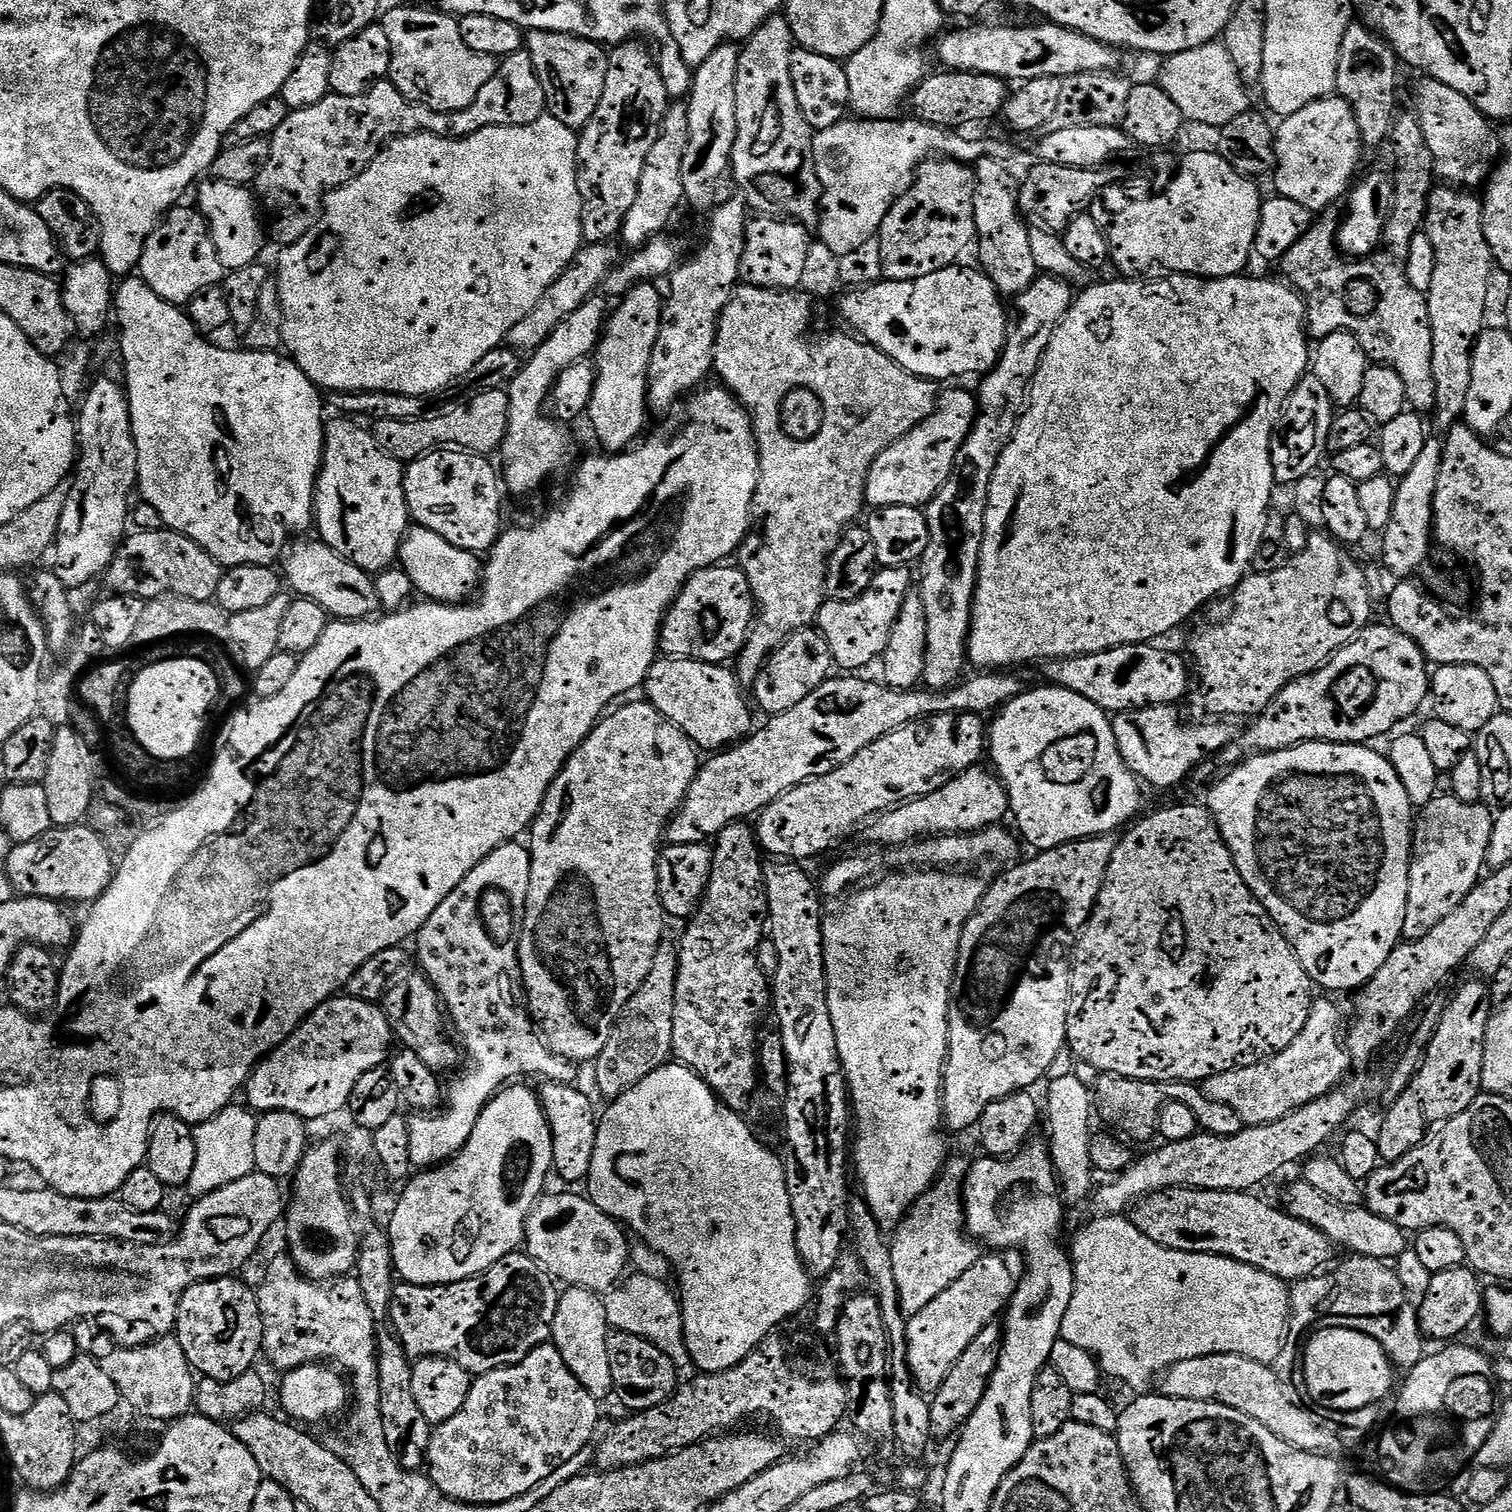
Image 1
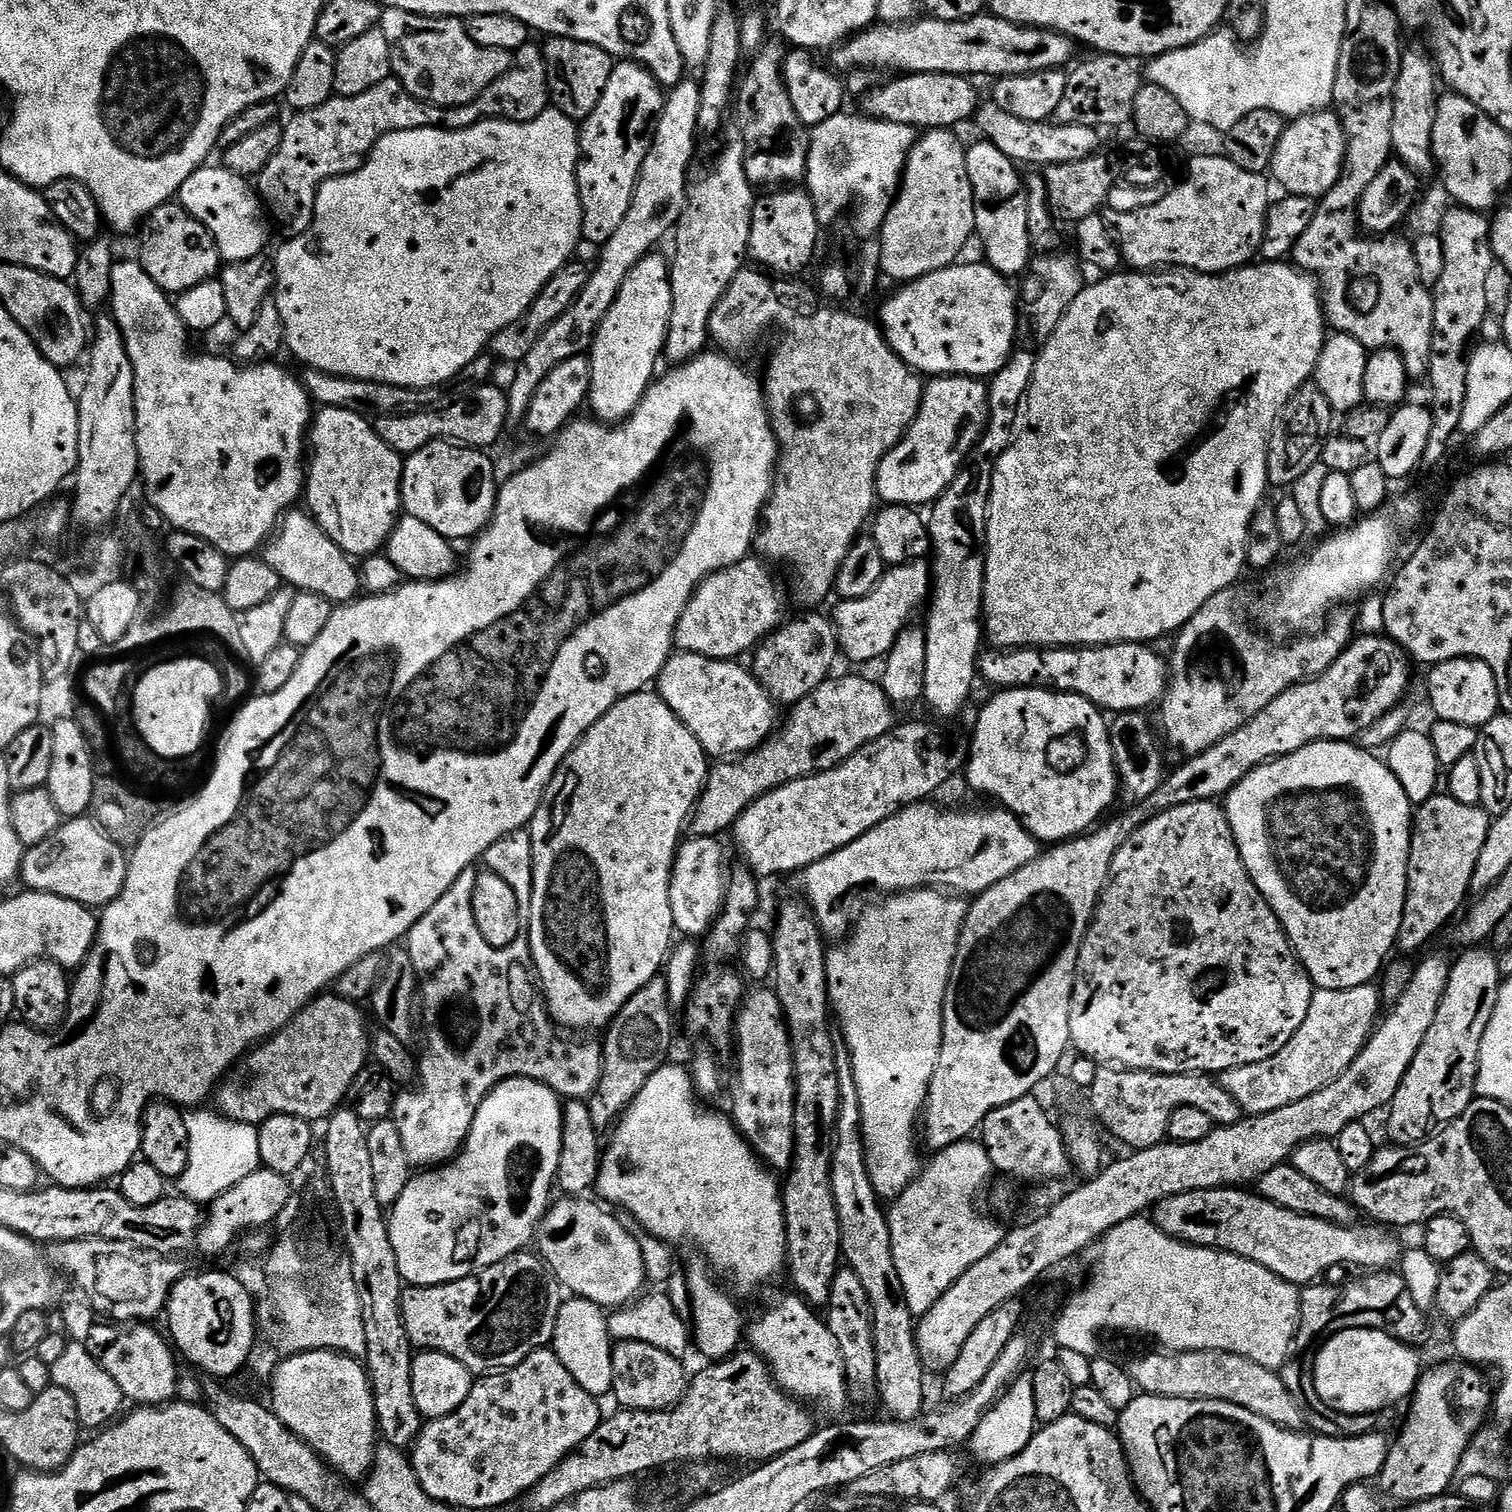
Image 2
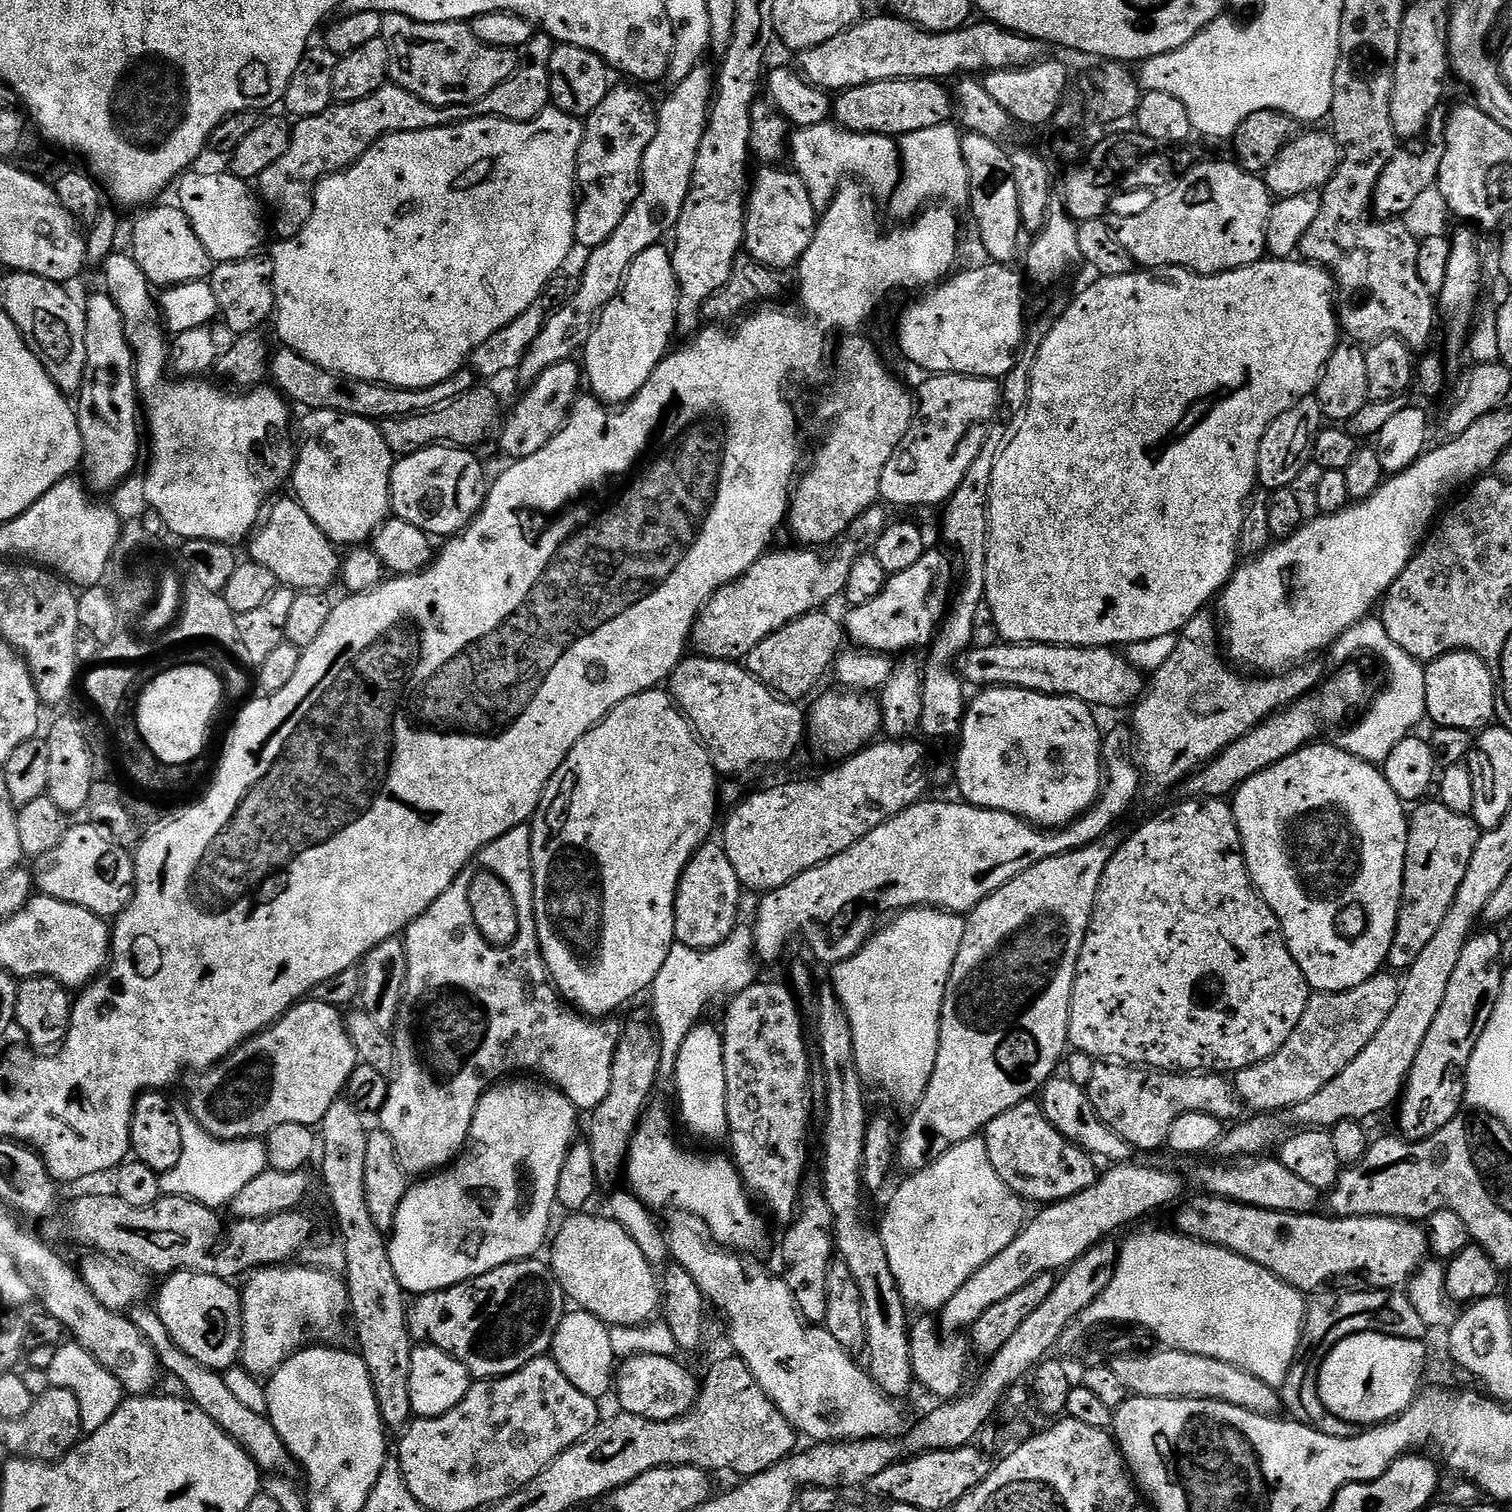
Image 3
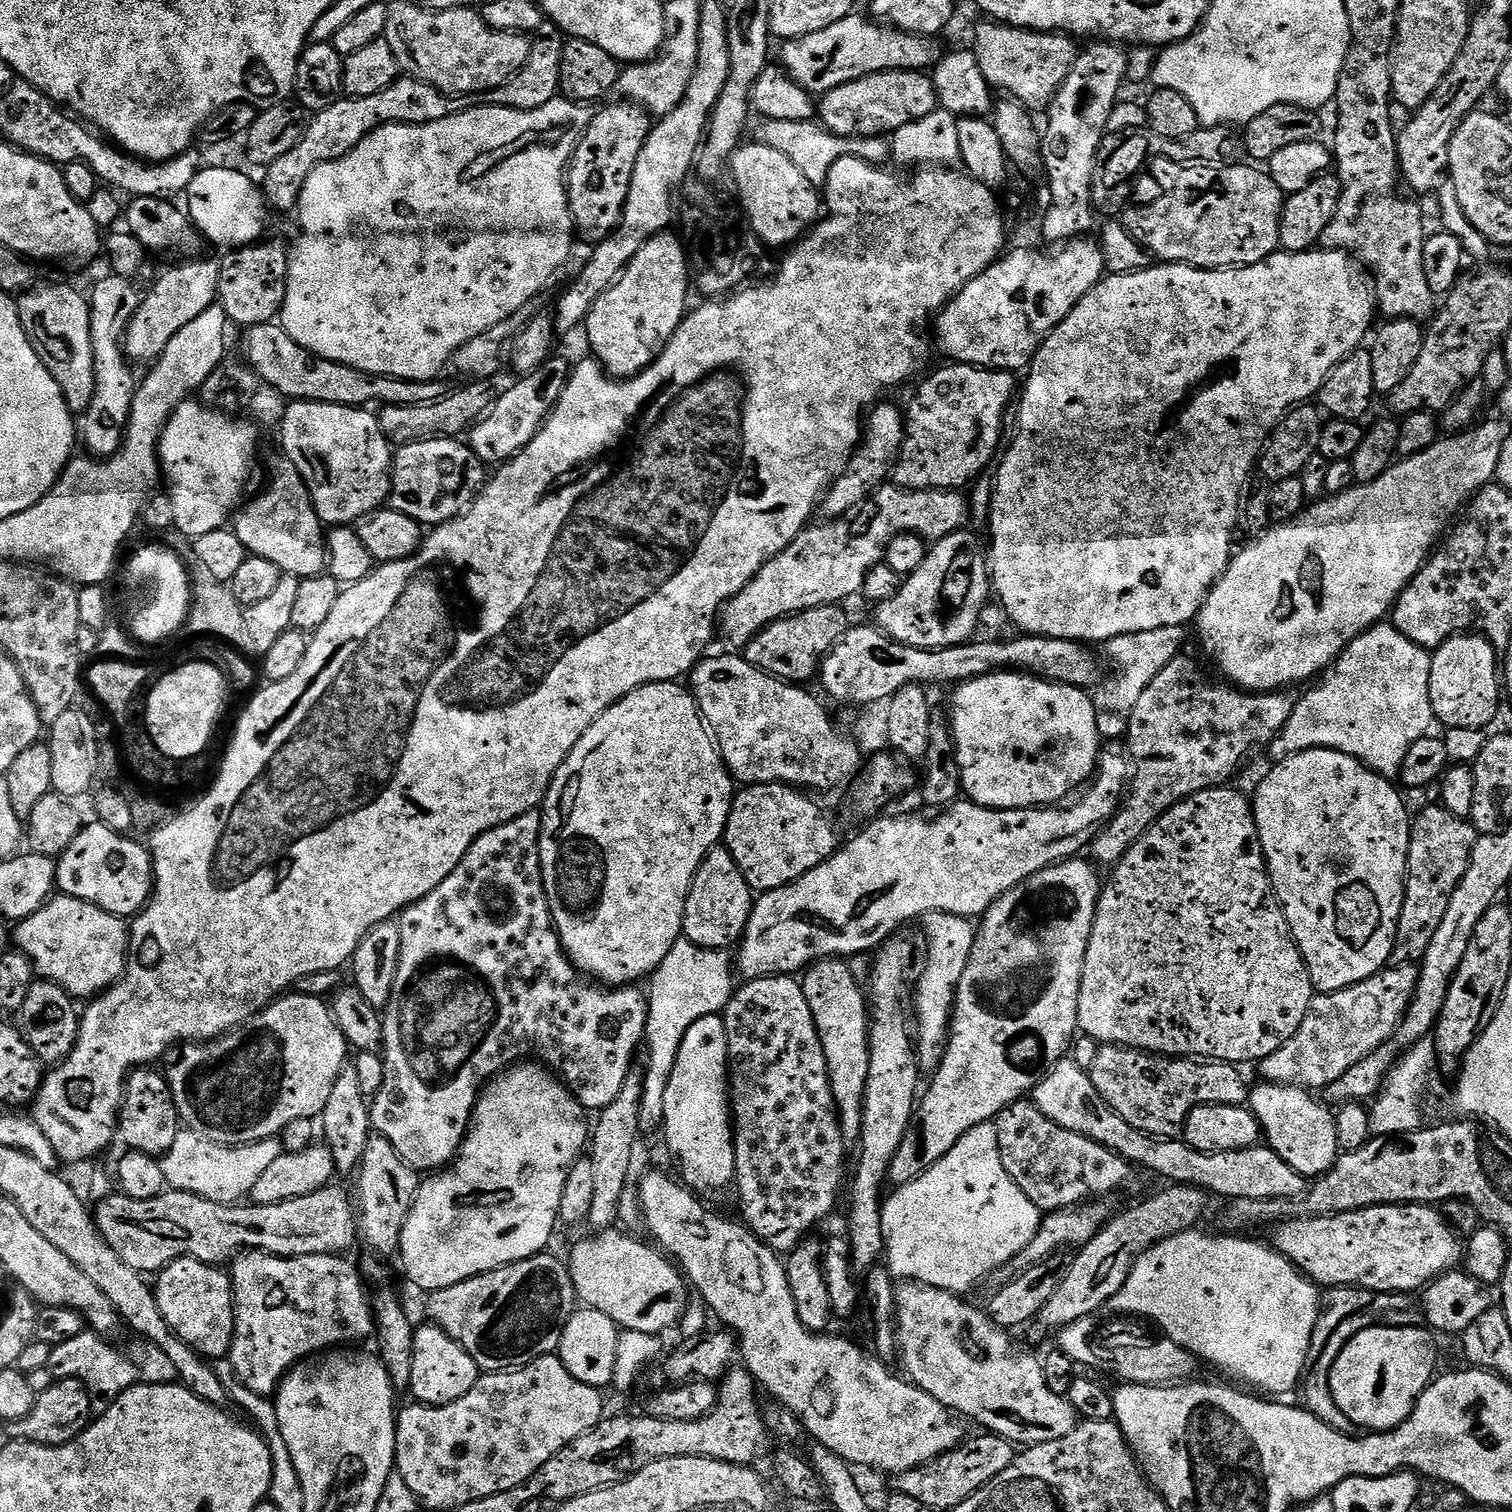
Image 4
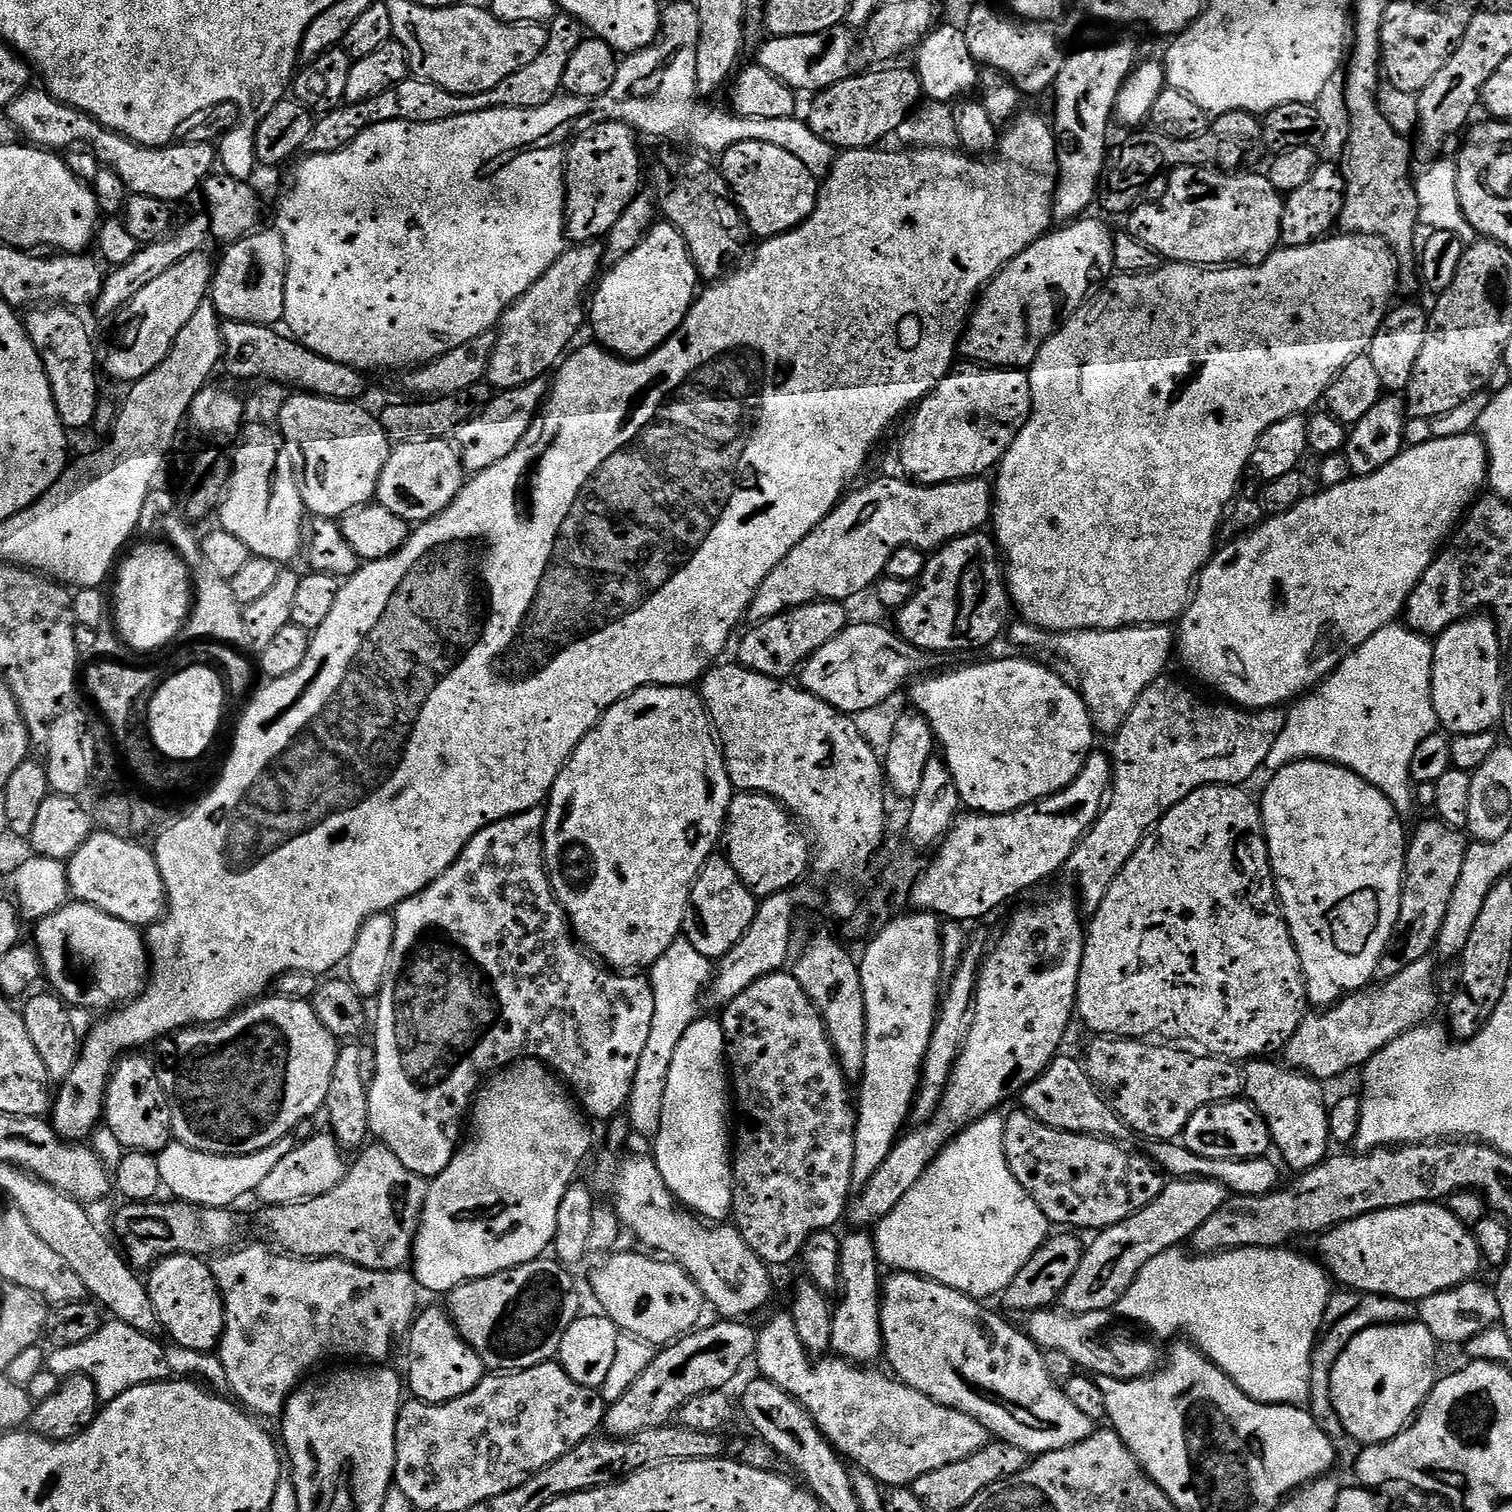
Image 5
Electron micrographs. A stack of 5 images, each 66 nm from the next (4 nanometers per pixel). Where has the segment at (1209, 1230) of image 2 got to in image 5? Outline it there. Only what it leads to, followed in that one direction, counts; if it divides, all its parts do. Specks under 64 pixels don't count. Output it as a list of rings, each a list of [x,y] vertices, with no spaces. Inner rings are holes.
[[[1440,1202],[1407,1204],[1405,1208],[1383,1208],[1329,1228],[1319,1240],[1319,1259],[1329,1277],[1337,1285],[1361,1294],[1393,1296],[1399,1300],[1419,1302],[1460,1284],[1475,1281],[1480,1276],[1482,1253],[1475,1231],[1458,1222],[1458,1218],[1454,1218],[1448,1207]]]

